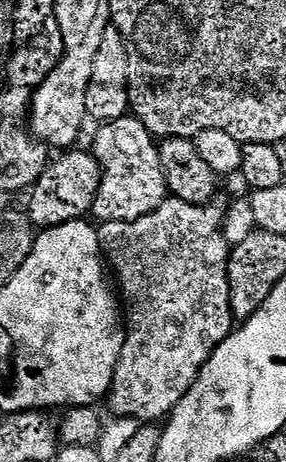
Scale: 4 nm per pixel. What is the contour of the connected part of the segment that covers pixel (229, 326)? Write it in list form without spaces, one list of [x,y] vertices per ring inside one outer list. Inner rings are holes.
[[[169,198],[158,210],[146,214],[146,218],[99,225],[100,251],[114,276],[116,271],[118,292],[126,309],[122,358],[118,358],[110,393],[112,408],[120,416],[140,420],[136,422],[160,422],[171,416],[200,377],[204,363],[234,330],[228,277],[230,245],[224,236],[226,212],[218,205],[216,202],[191,204]]]

